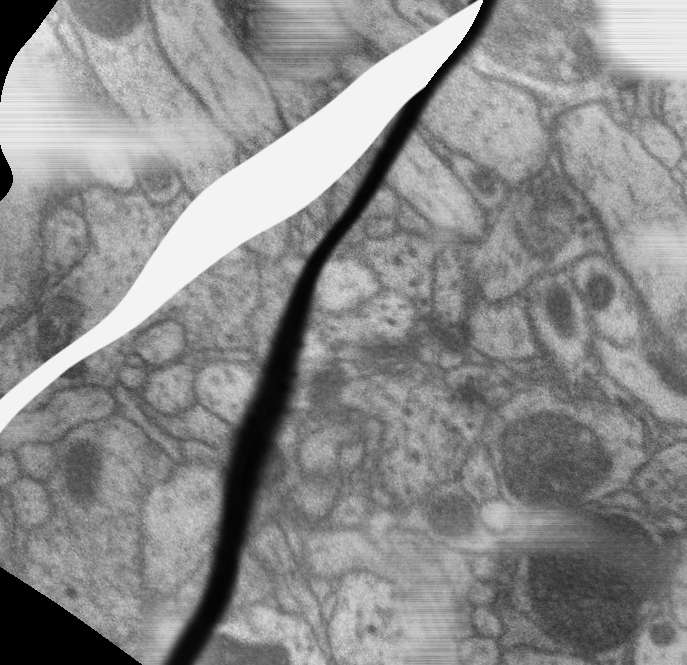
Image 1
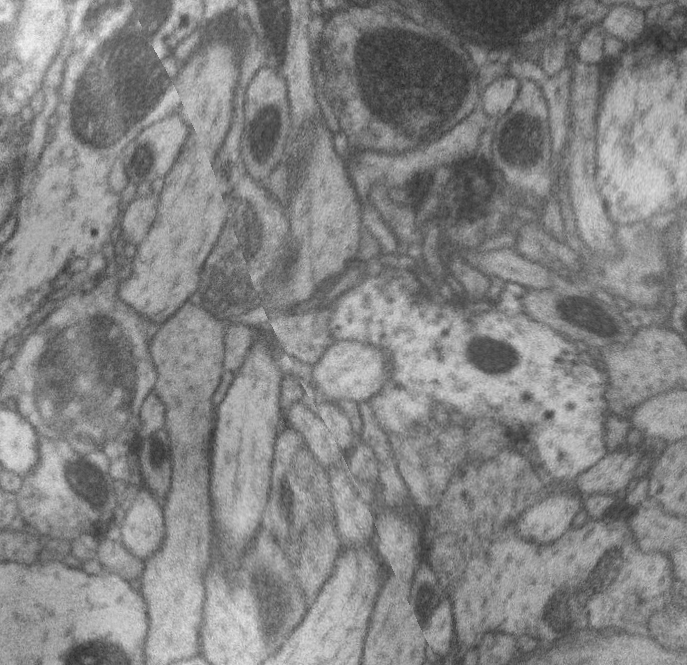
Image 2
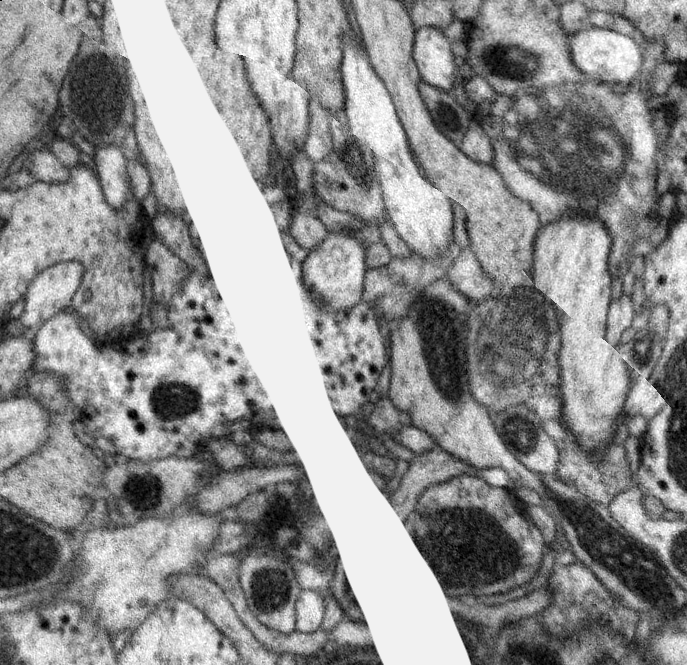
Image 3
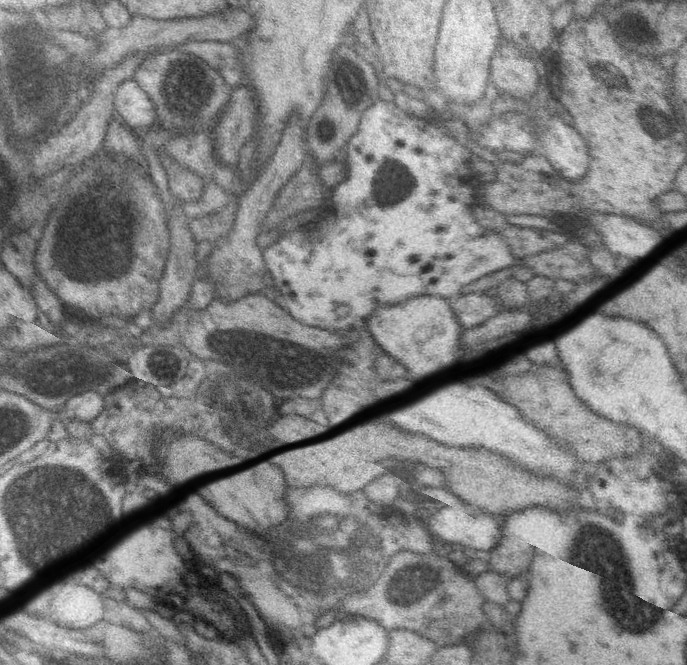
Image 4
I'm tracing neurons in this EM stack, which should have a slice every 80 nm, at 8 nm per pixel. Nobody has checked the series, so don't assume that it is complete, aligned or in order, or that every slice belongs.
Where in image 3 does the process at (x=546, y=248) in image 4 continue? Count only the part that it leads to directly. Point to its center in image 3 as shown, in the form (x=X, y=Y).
(x=167, y=271)

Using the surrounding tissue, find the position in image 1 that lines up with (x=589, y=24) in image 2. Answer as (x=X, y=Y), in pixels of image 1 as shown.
(x=501, y=616)

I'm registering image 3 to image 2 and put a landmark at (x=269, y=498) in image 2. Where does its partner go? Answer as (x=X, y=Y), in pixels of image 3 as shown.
(x=373, y=167)

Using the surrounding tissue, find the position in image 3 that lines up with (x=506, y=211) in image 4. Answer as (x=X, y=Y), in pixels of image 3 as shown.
(x=149, y=292)

